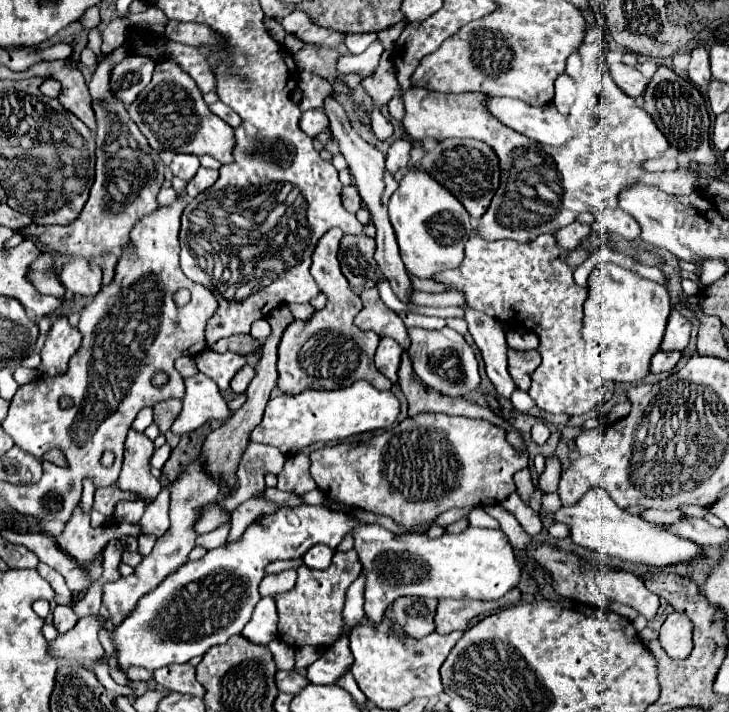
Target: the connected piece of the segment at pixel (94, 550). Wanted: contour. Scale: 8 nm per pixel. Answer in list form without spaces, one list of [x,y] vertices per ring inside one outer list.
[[[75,509],[73,517],[65,525],[65,531],[55,539],[57,545],[83,567],[95,561],[97,555],[103,553],[107,541],[109,541],[109,529],[93,529],[89,525],[89,515],[81,509]]]

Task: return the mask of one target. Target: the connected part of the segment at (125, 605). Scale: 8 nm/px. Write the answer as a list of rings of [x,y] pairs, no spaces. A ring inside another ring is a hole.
[[[197,459],[195,463],[191,463],[183,477],[179,477],[173,487],[171,487],[171,507],[169,507],[169,517],[171,517],[171,527],[167,531],[167,537],[159,537],[153,551],[149,555],[143,557],[143,561],[135,567],[135,571],[127,577],[121,577],[115,583],[107,583],[103,589],[103,603],[107,605],[109,613],[111,613],[111,621],[113,625],[117,625],[123,617],[127,617],[127,613],[137,605],[139,597],[143,597],[145,593],[149,593],[151,589],[155,589],[167,575],[171,575],[177,567],[181,567],[187,561],[187,555],[191,553],[191,549],[195,547],[195,521],[201,519],[201,513],[207,505],[215,503],[219,499],[219,485],[215,479],[211,479],[201,465],[201,459]]]

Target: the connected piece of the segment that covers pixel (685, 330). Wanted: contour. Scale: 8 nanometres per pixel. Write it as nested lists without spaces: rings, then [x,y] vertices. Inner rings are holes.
[[[673,309],[669,315],[669,323],[663,335],[661,349],[663,351],[683,351],[689,345],[689,337],[691,337],[691,321],[681,311]]]

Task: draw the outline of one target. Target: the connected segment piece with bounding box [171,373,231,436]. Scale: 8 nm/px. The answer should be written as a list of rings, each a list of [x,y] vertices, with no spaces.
[[[197,373],[185,379],[183,411],[175,419],[171,433],[181,436],[194,431],[209,419],[217,419],[225,423],[229,421],[229,417],[231,417],[231,411],[225,399],[219,395],[215,381],[203,373]]]

